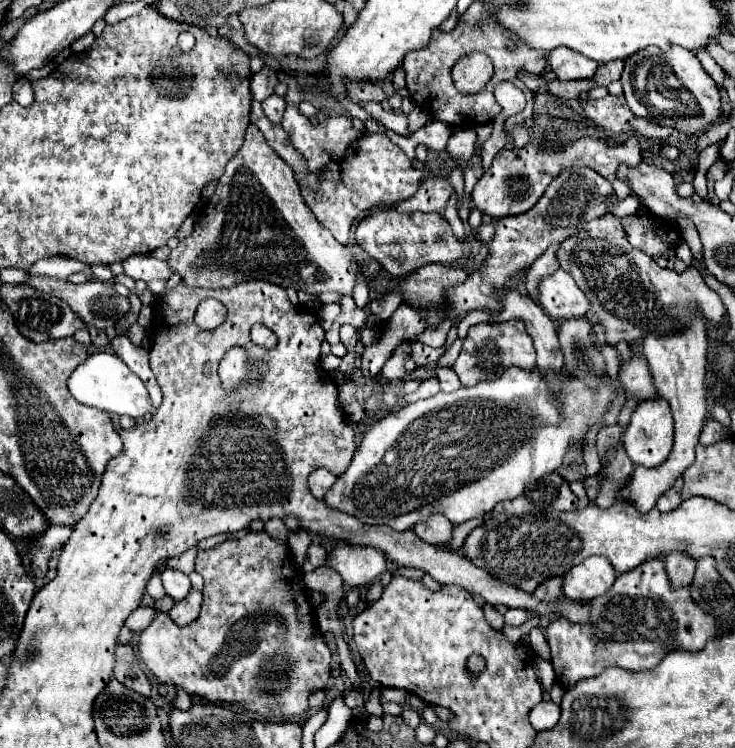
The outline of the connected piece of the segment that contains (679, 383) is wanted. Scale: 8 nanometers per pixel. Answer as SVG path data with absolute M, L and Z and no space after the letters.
M694 317L688 325L686 331L680 335L666 335L666 337L656 337L656 335L646 335L642 351L646 355L650 373L654 377L654 387L656 393L662 395L672 409L674 415L674 447L668 455L668 459L654 469L646 467L636 467L628 485L622 489L622 499L628 503L634 503L636 509L642 513L648 513L660 495L668 491L674 481L694 463L694 449L698 445L698 435L706 419L706 351L708 351L708 337L706 337L706 323L700 317Z

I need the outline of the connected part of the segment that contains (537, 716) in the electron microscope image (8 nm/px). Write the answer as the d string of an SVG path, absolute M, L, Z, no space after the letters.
M540 701L530 709L530 723L536 731L552 729L558 723L558 717L560 717L560 707L554 705L552 701Z

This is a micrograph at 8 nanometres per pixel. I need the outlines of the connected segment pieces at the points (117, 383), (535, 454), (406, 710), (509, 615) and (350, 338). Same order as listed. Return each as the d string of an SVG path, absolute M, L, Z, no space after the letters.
M96 353L90 355L82 365L68 379L70 393L84 405L114 413L114 415L128 415L128 417L144 417L150 413L150 397L148 391L138 375L134 375L128 365L114 353Z
M510 367L492 383L460 387L452 393L410 403L396 413L376 421L356 449L352 463L332 485L324 503L336 511L358 517L368 525L388 525L396 531L412 529L430 515L446 515L452 525L460 525L474 517L488 515L496 503L516 499L528 483L536 483L544 473L552 473L562 465L570 445L582 451L588 429L602 421L614 399L614 381L608 377L600 391L590 391L580 379L562 375L562 395L552 399L546 379L540 373Z
M402 707L402 713L400 713L402 721L415 729L421 722L421 716L412 709L412 707Z
M508 609L504 617L506 617L508 625L522 625L530 619L530 613L524 611L524 609Z
M342 325L340 327L340 341L346 345L346 349L350 353L356 353L356 343L358 343L358 337L356 337L356 329L352 325Z

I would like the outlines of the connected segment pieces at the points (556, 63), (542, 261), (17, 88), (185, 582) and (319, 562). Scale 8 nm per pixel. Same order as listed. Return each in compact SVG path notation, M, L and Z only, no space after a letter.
M556 47L550 51L550 67L558 79L578 81L578 79L592 79L598 63L592 63L592 59L566 47Z
M558 243L552 245L552 247L548 247L548 249L532 263L532 267L530 267L530 271L528 271L528 281L526 281L526 289L528 289L530 297L536 297L536 293L538 293L538 281L540 281L544 275L550 275L550 273L554 273L554 271L560 267L560 263L558 263L558 259L556 259L558 249L560 249Z
M20 77L12 87L12 95L14 95L16 103L30 105L32 103L32 85L30 85L30 81L26 77Z
M166 567L162 571L162 583L166 589L166 595L170 595L174 601L180 601L184 597L188 597L192 583L188 579L188 575L184 575L182 571L176 571L172 567Z
M312 543L308 547L308 553L306 553L306 561L302 565L302 569L308 573L308 571L314 571L316 567L322 567L326 561L326 549L322 545L316 545Z

